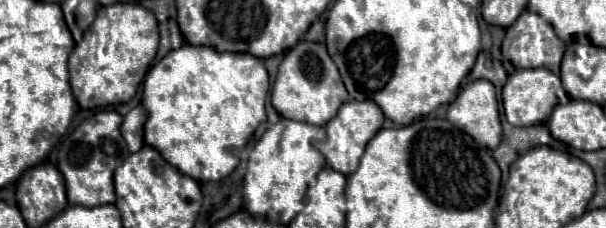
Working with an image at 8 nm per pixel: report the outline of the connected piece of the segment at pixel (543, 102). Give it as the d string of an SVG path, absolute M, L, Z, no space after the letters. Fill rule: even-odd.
M547 68L515 70L503 86L503 108L505 108L507 122L513 126L533 126L533 124L547 122L547 118L551 116L551 112L557 104L553 80L555 80L555 74Z

